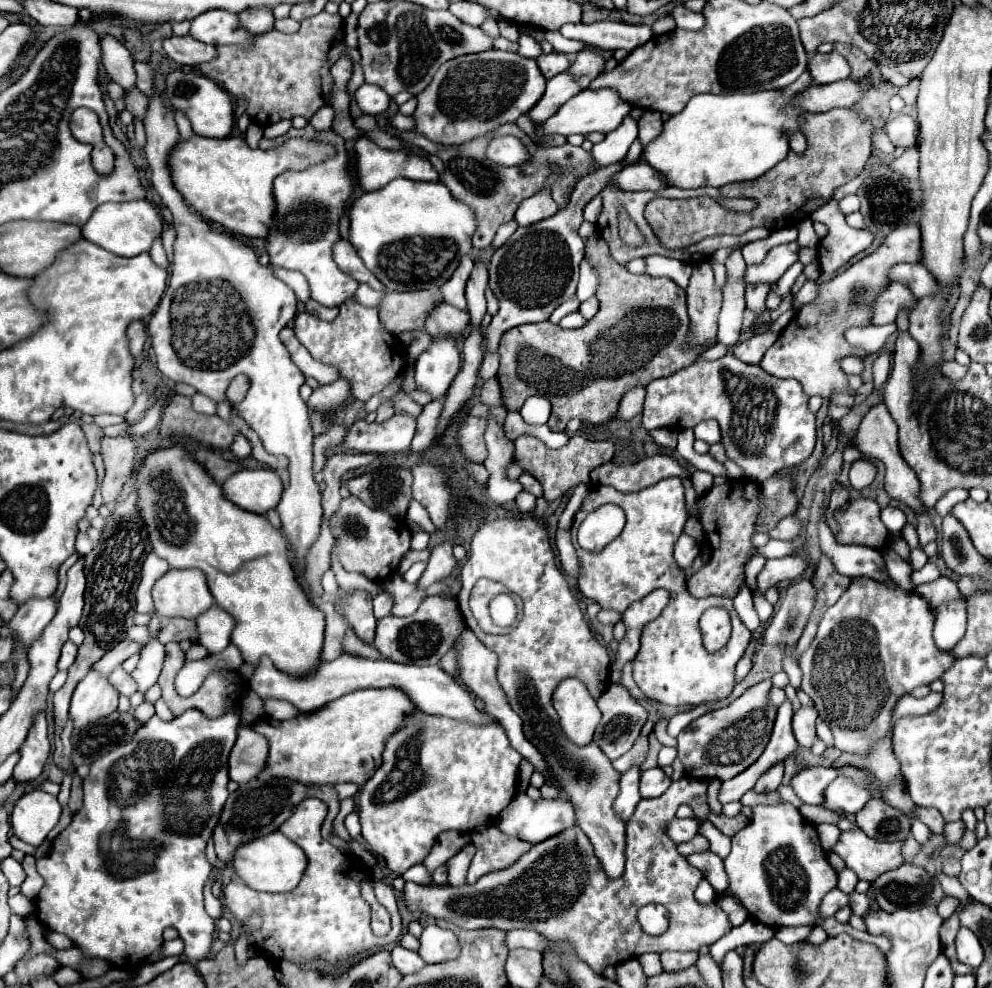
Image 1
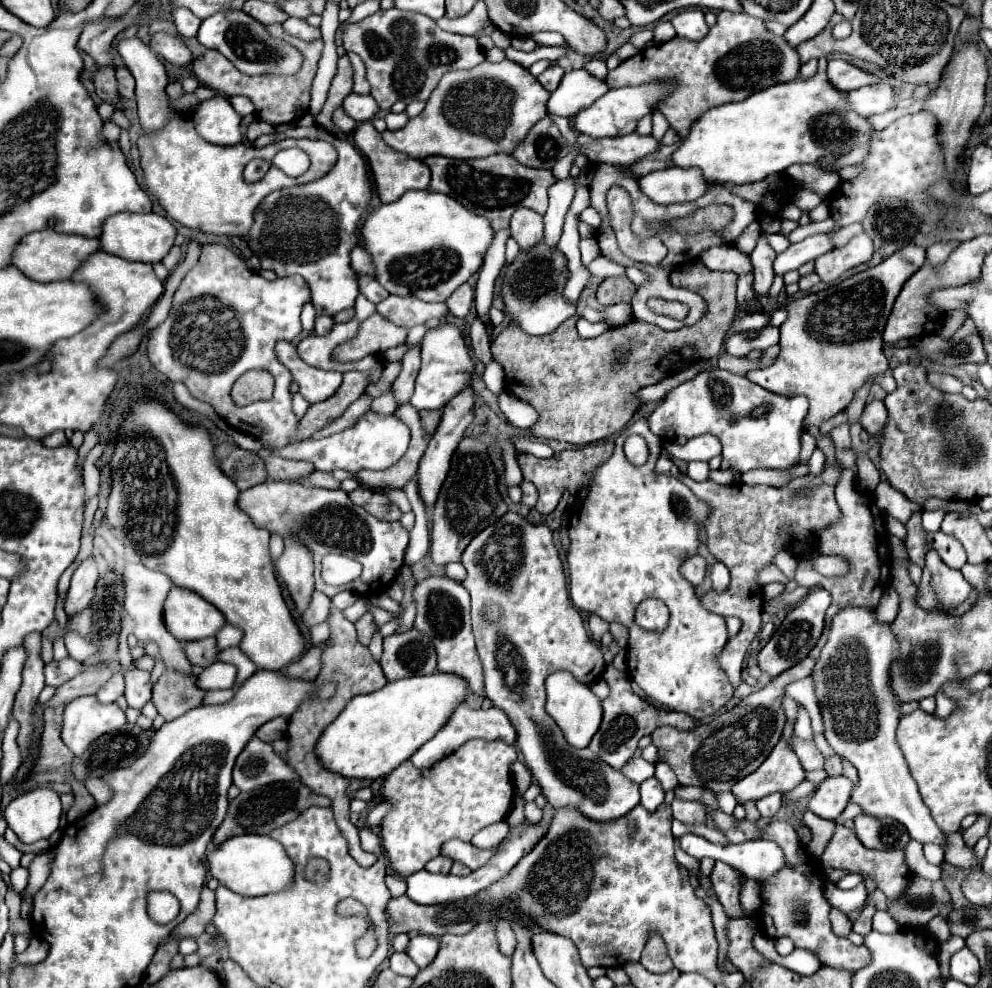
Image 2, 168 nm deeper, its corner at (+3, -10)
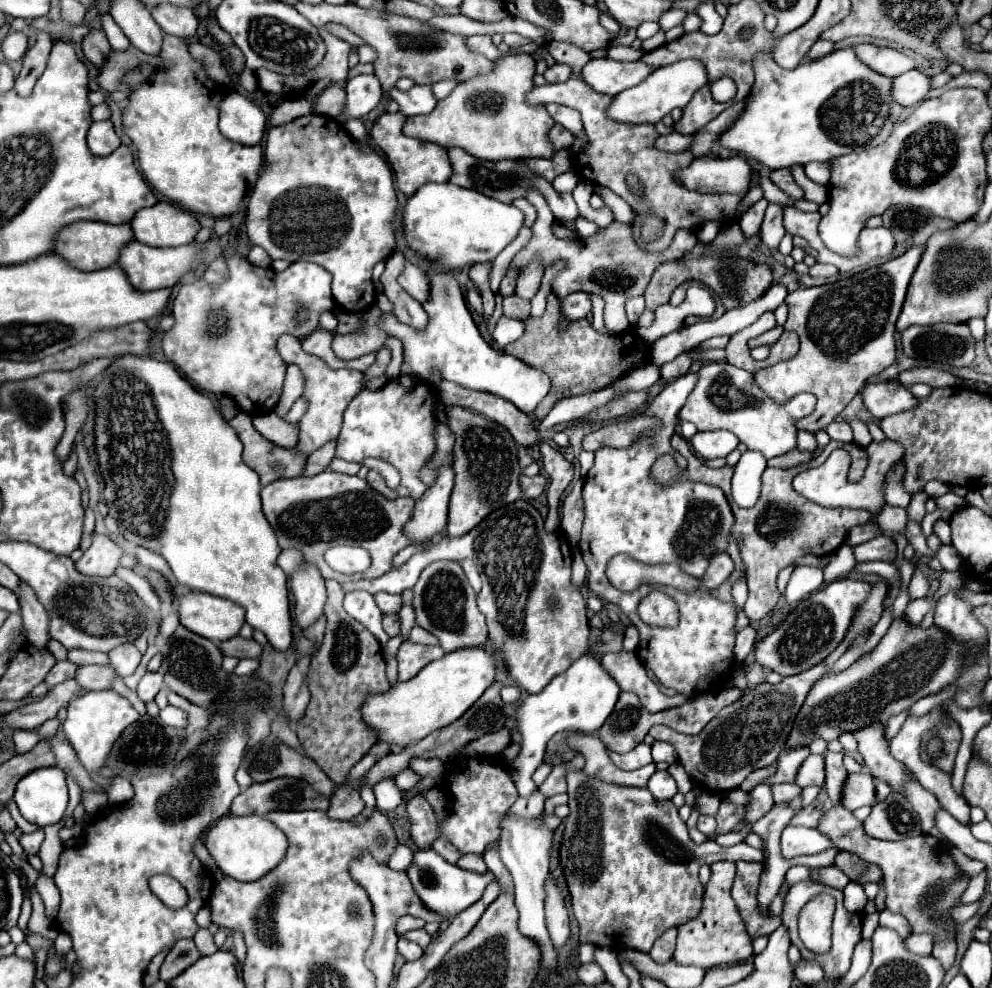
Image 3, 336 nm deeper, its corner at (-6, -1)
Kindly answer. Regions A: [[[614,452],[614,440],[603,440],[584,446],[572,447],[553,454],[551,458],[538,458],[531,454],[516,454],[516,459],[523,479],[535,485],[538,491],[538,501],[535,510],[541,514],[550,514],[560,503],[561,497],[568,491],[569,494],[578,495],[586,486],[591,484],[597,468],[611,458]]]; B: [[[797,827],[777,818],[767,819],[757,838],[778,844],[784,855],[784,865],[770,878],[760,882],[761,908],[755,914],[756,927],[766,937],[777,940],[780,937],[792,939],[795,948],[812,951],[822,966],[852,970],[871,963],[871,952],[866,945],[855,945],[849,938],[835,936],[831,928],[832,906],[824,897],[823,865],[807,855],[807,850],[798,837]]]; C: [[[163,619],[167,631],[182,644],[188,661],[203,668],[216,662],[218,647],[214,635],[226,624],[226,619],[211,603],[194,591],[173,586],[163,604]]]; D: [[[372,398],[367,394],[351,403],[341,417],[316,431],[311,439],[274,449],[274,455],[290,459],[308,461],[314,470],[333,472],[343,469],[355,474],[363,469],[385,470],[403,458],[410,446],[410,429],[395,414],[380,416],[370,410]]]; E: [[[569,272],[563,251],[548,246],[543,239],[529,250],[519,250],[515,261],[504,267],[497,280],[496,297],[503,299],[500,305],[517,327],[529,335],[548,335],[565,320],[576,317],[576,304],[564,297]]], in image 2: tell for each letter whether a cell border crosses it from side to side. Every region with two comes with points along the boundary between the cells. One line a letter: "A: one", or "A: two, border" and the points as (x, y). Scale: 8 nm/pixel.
A: one
B: one
C: two, border (213, 637), (207, 636), (191, 639), (182, 644)
D: two, border (369, 410), (349, 428), (322, 438), (311, 438)
E: one

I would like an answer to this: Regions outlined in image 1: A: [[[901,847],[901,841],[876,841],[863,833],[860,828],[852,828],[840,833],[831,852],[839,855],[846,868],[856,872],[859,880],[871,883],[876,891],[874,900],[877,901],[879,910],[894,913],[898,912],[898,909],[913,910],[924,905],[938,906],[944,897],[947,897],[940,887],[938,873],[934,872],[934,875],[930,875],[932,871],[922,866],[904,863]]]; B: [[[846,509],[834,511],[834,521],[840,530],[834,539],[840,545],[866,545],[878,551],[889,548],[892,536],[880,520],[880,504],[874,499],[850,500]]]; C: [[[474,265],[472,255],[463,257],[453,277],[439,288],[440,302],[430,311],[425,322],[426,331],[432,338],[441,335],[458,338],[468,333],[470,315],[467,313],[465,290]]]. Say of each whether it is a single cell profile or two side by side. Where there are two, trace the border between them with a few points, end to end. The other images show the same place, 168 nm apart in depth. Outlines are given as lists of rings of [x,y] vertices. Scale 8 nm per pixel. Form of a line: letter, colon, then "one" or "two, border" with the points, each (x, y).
A: two, border (903, 862), (900, 866), (883, 872), (871, 883)
B: one
C: two, border (440, 300), (443, 299), (466, 310)

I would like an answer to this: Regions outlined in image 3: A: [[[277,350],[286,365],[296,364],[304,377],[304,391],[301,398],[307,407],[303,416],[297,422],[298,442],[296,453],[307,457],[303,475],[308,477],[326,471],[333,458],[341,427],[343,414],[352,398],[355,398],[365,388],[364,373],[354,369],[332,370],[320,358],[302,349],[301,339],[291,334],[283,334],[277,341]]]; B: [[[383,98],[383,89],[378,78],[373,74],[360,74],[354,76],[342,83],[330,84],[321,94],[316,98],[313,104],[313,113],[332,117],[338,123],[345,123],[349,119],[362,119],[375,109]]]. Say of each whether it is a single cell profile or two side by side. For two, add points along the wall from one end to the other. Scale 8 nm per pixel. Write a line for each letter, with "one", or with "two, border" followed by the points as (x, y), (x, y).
A: two, border (334, 440), (326, 441), (307, 457)
B: two, border (343, 83), (344, 100), (342, 109), (335, 116), (335, 119)

